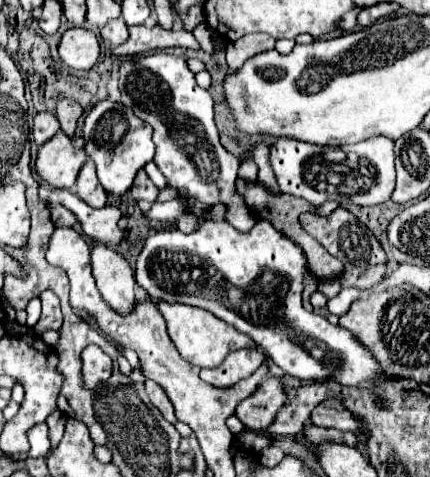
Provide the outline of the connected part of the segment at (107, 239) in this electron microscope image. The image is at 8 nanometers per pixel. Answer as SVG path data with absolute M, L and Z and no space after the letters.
M41 188L39 196L47 204L63 204L65 208L69 208L77 220L83 226L83 232L103 244L109 246L117 246L123 236L125 230L119 228L119 218L121 218L121 210L117 206L105 206L105 208L91 208L87 206L79 196L71 194L69 190Z

